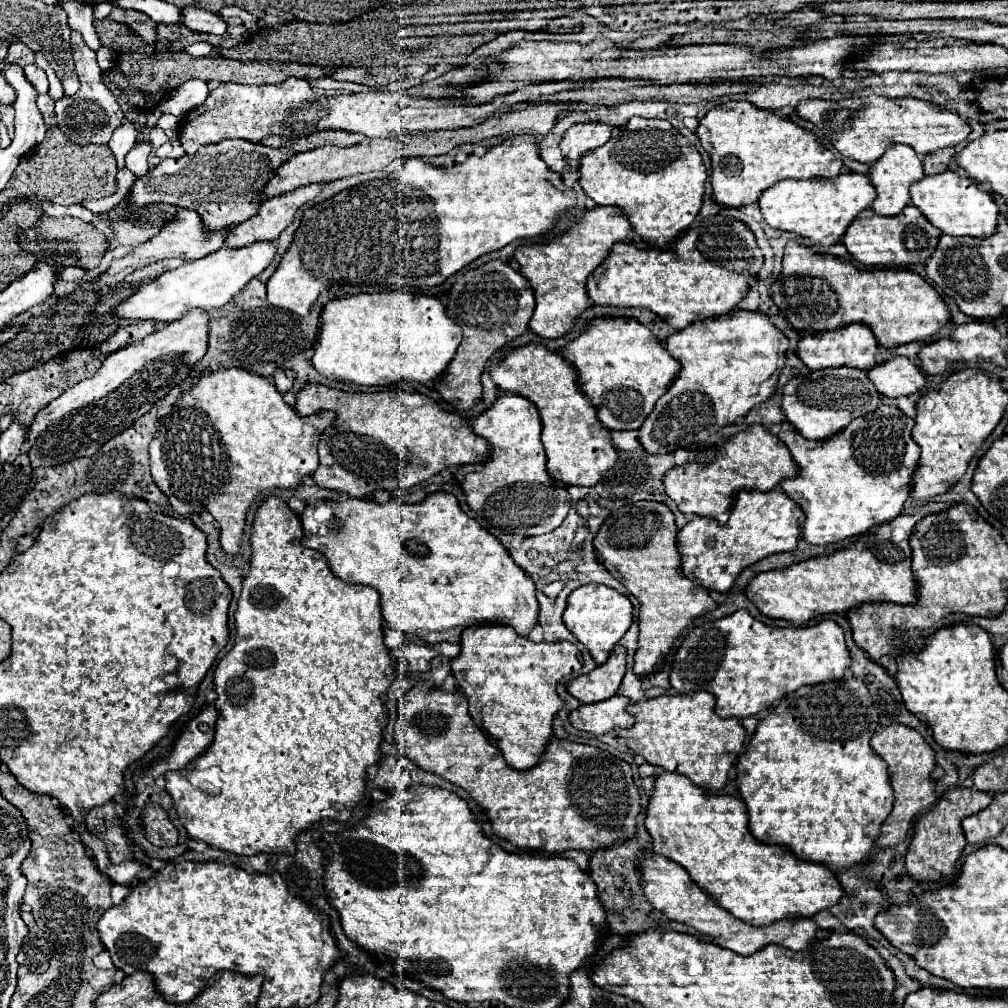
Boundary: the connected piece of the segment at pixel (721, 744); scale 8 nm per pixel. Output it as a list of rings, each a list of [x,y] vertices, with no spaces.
[[[705,691],[659,695],[645,703],[629,705],[629,713],[635,717],[631,729],[615,729],[619,737],[627,737],[627,745],[633,753],[643,755],[647,763],[687,775],[695,785],[703,789],[723,789],[731,767],[737,763],[747,739],[747,731],[739,719],[721,719],[713,711],[713,695]]]

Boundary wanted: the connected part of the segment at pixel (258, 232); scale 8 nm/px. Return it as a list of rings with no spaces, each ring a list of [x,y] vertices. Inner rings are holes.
[[[311,183],[301,189],[293,189],[281,197],[267,199],[259,213],[229,231],[229,247],[245,247],[261,239],[277,239],[279,233],[293,223],[297,209],[313,201],[323,191],[323,183]]]

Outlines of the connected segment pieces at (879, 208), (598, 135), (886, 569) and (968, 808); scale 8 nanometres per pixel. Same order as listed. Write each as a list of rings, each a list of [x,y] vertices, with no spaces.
[[[893,145],[885,151],[885,155],[871,165],[869,169],[869,181],[877,191],[877,199],[873,203],[873,211],[877,215],[899,215],[903,211],[903,207],[909,203],[911,193],[909,187],[917,181],[921,181],[925,177],[923,173],[923,163],[921,157],[909,147],[909,145]]]
[[[579,123],[573,125],[565,137],[559,143],[559,149],[563,151],[563,157],[567,163],[579,163],[581,157],[591,151],[601,147],[605,141],[611,137],[611,125],[605,123]]]
[[[925,503],[901,513],[893,523],[885,527],[873,527],[855,547],[837,551],[829,557],[815,557],[785,569],[765,571],[751,579],[745,595],[757,605],[757,609],[775,619],[787,619],[793,625],[805,625],[809,619],[825,613],[847,613],[863,603],[915,603],[917,583],[911,571],[911,547],[909,537],[915,523],[931,513],[945,509],[947,503]]]
[[[965,787],[949,789],[943,795],[943,799],[917,821],[915,835],[913,835],[909,851],[905,855],[907,873],[915,881],[941,881],[941,879],[951,877],[955,871],[955,863],[967,845],[961,821],[969,815],[983,811],[991,801],[993,801],[991,793],[981,793],[981,791],[965,789]]]

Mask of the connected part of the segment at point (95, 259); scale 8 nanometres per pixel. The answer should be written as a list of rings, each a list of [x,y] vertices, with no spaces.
[[[41,215],[31,229],[19,233],[19,241],[23,251],[37,255],[39,261],[59,261],[65,265],[75,265],[83,269],[99,267],[105,251],[107,251],[107,237],[103,231],[95,229],[91,223],[83,223],[75,217],[49,217]]]

